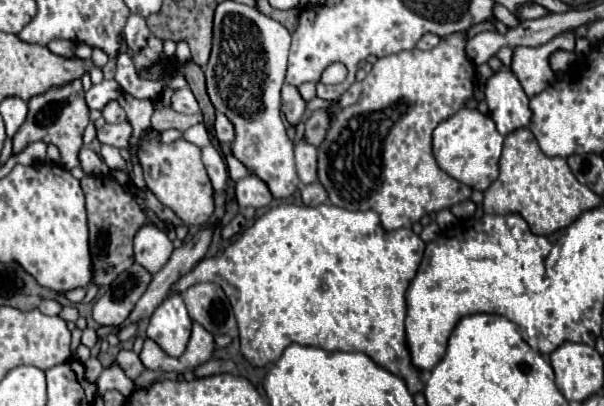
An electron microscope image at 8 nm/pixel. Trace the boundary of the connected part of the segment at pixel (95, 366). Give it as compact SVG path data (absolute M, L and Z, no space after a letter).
M90 357L86 362L84 362L86 370L86 378L94 383L103 370L103 366L97 357Z

